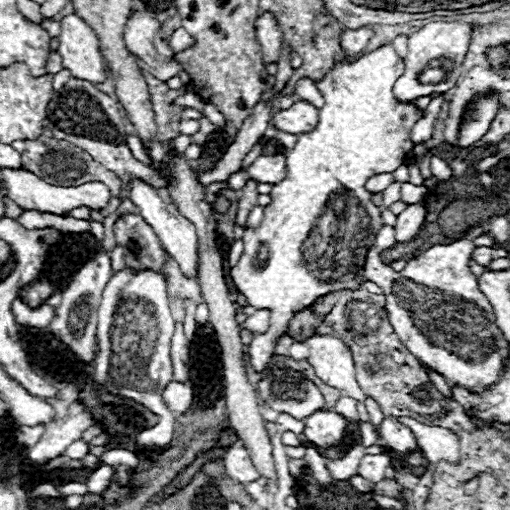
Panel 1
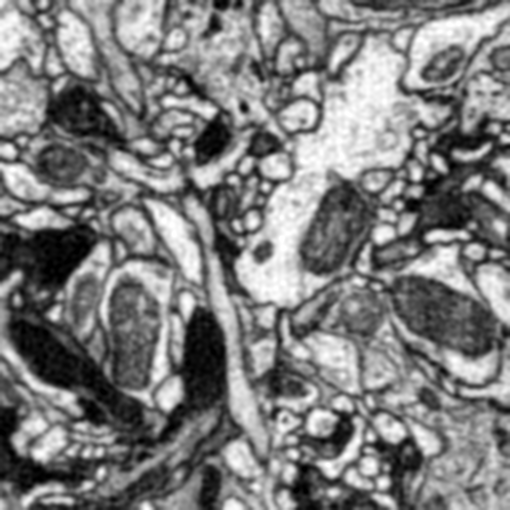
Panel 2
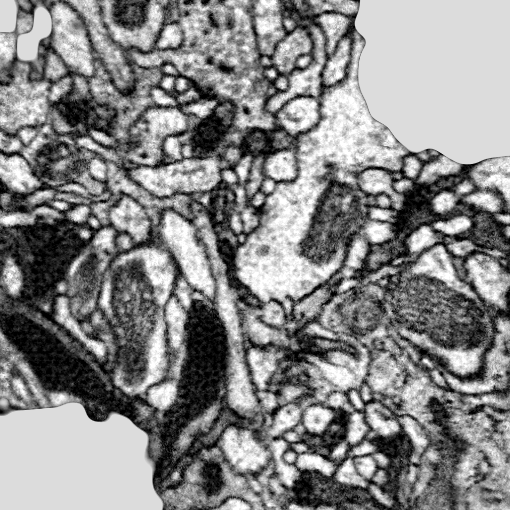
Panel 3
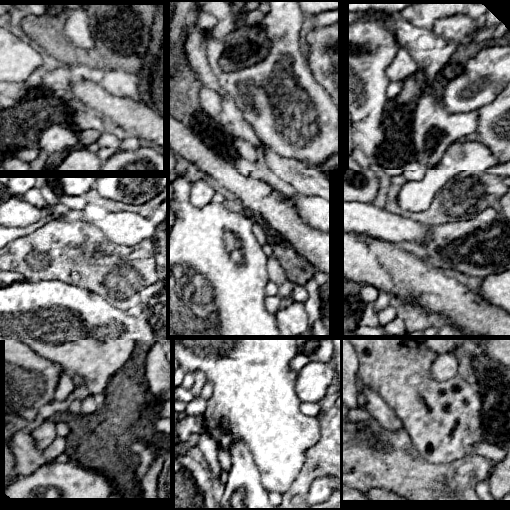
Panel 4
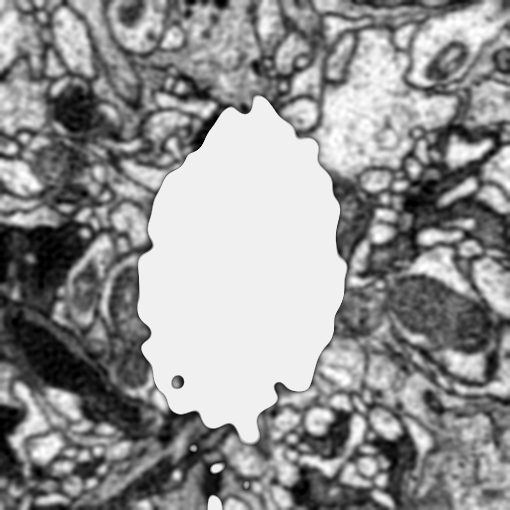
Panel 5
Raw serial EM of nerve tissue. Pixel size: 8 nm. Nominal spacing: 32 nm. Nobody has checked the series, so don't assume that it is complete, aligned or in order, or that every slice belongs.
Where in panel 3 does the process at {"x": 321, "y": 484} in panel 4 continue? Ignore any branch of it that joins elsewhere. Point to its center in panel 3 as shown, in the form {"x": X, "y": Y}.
{"x": 334, "y": 73}

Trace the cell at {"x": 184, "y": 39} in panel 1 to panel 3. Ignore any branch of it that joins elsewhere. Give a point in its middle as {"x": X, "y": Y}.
{"x": 172, "y": 38}

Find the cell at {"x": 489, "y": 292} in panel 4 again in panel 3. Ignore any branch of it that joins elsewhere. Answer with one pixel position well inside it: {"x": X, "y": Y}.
{"x": 70, "y": 39}

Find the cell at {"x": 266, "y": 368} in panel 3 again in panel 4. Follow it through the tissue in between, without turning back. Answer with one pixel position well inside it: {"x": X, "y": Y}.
{"x": 204, "y": 299}

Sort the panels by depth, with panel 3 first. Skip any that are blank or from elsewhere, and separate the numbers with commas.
3, 5, 2, 1, 4

